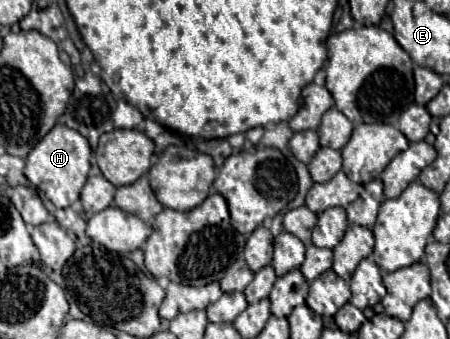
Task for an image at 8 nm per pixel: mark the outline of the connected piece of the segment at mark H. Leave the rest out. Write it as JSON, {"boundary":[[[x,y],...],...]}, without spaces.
{"boundary":[[[56,124],[28,154],[24,176],[38,190],[42,190],[56,208],[66,208],[80,196],[80,190],[90,170],[90,154],[92,154],[90,144],[82,134],[64,124]]]}

